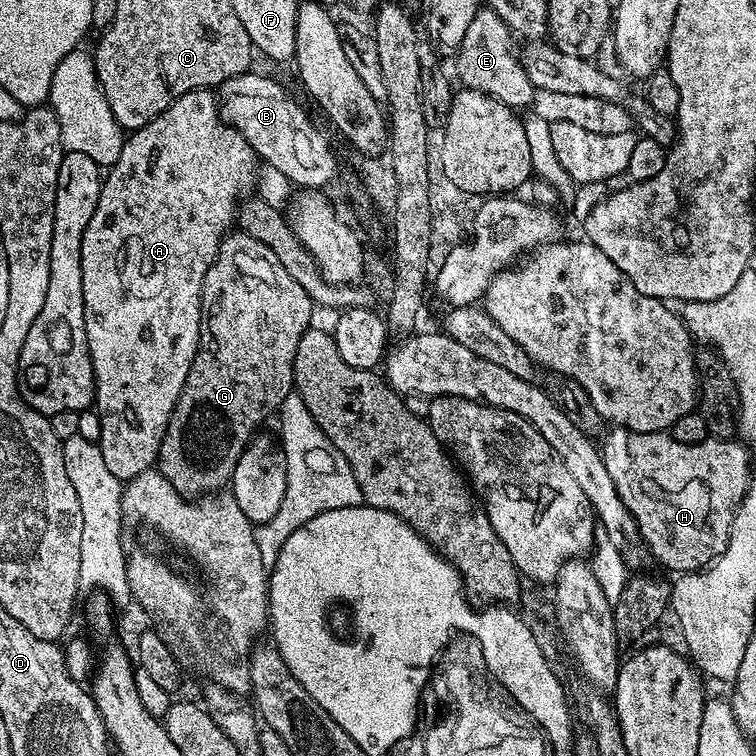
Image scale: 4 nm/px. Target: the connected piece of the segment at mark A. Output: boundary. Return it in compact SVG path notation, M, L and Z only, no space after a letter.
M195 88L182 94L182 98L162 110L162 114L158 114L146 126L135 129L125 139L122 154L118 154L118 162L114 162L103 177L98 206L94 206L90 226L86 226L86 234L82 234L82 298L86 318L86 342L96 375L94 409L101 420L99 445L110 474L114 474L114 478L122 482L149 471L157 463L172 411L182 394L182 386L186 386L186 374L190 374L190 366L200 345L202 282L206 278L206 270L210 270L210 266L216 261L226 233L237 223L241 199L247 197L251 193L248 191L256 184L256 164L258 165L258 157L250 142L246 142L246 138L242 138L236 128L232 128L220 117L217 93L207 88Z

